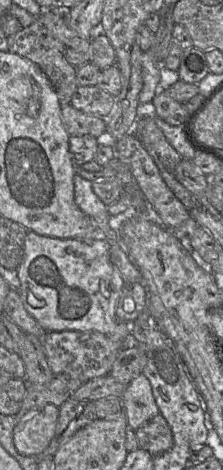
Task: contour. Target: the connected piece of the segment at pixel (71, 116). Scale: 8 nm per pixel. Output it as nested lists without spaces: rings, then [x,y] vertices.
[[[70,104],[61,107],[63,124],[69,136],[91,135],[98,140],[106,138],[106,120],[84,113]]]

